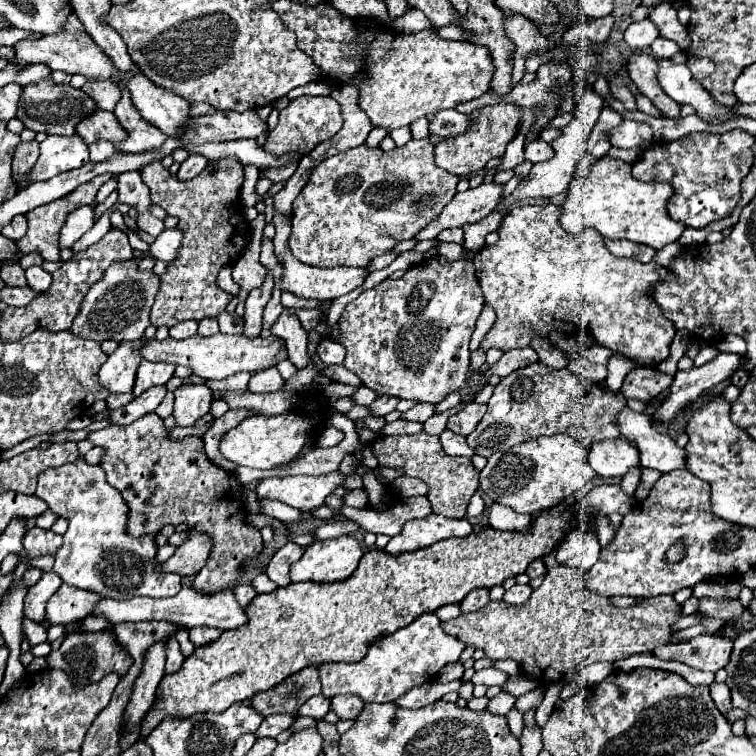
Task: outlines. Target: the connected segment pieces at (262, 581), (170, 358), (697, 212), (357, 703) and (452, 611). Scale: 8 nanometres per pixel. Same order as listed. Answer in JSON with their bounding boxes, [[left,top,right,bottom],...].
[[251,573,277,593],[139,333,287,379],[633,129,753,229],[331,695,363,719],[435,605,461,621]]

